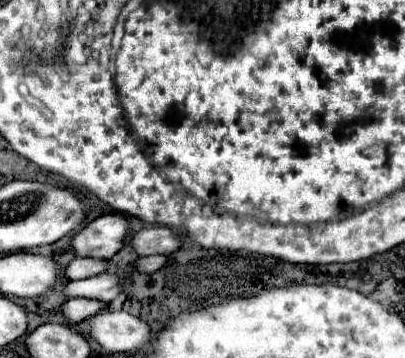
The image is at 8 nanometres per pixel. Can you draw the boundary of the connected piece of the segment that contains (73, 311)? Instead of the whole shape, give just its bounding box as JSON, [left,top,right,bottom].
[63,297,105,323]

